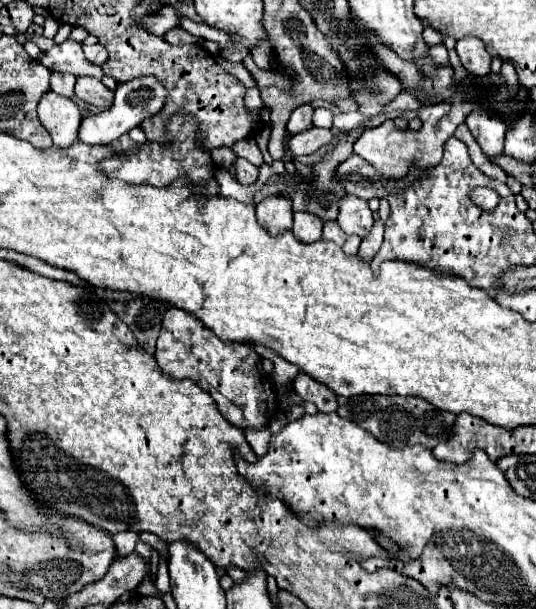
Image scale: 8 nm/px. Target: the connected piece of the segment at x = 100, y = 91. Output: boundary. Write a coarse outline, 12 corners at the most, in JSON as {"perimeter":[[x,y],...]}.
{"perimeter":[[76,79],[74,93],[88,105],[108,109],[114,91],[100,79]]}

